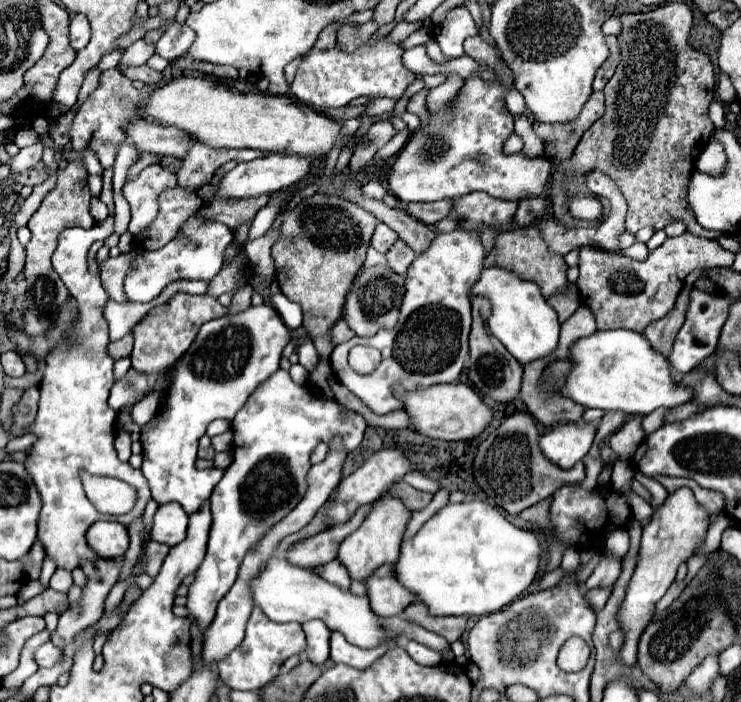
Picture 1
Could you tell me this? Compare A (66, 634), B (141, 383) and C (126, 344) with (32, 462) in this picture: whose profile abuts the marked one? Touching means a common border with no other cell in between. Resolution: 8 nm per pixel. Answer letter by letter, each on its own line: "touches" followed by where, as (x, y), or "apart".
A: touches (88, 560)
B: touches (107, 400)
C: touches (107, 352)

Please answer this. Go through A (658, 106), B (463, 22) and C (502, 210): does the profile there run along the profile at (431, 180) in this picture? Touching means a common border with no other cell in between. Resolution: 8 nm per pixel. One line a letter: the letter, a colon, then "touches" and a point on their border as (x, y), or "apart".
A: touches (551, 180)
B: touches (465, 39)
C: touches (488, 195)

